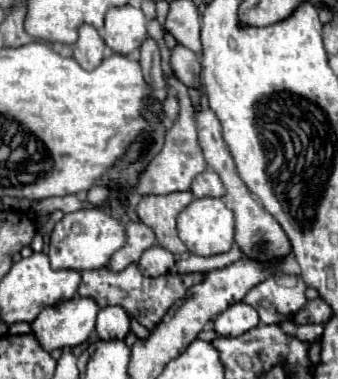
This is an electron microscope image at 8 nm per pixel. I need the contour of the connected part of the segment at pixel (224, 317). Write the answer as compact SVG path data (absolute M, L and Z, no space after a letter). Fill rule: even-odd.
M244 302L232 304L214 318L214 330L220 336L240 336L258 324L260 324L258 312Z

